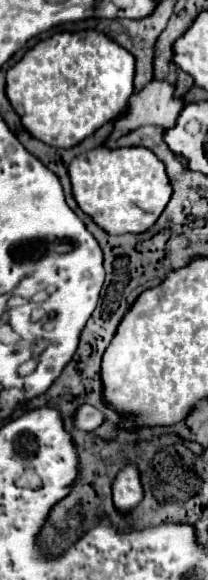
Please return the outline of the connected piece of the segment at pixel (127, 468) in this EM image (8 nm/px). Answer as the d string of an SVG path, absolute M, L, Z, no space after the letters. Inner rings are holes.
M128 463L118 471L112 485L112 493L114 493L114 505L120 511L128 511L140 503L142 485L140 485L140 473L136 465Z

